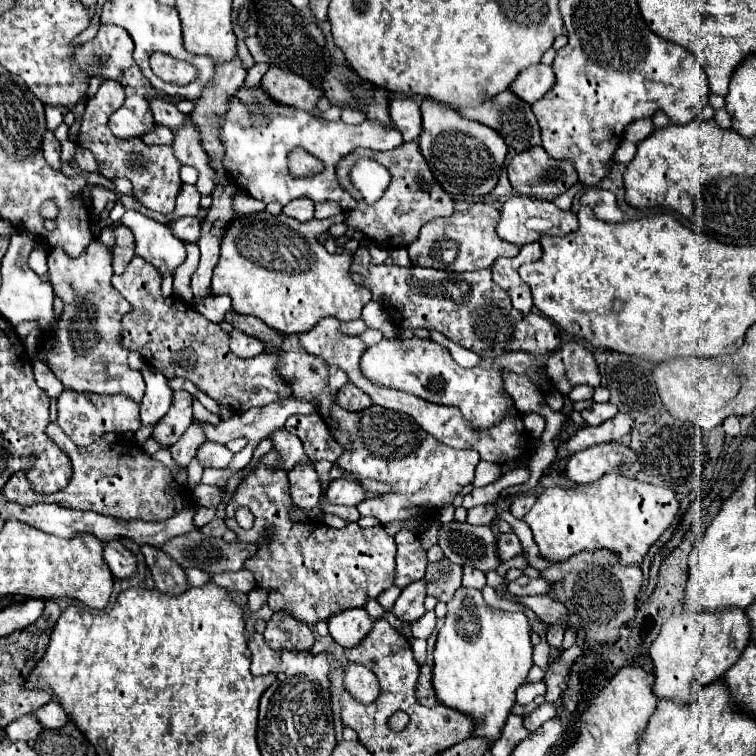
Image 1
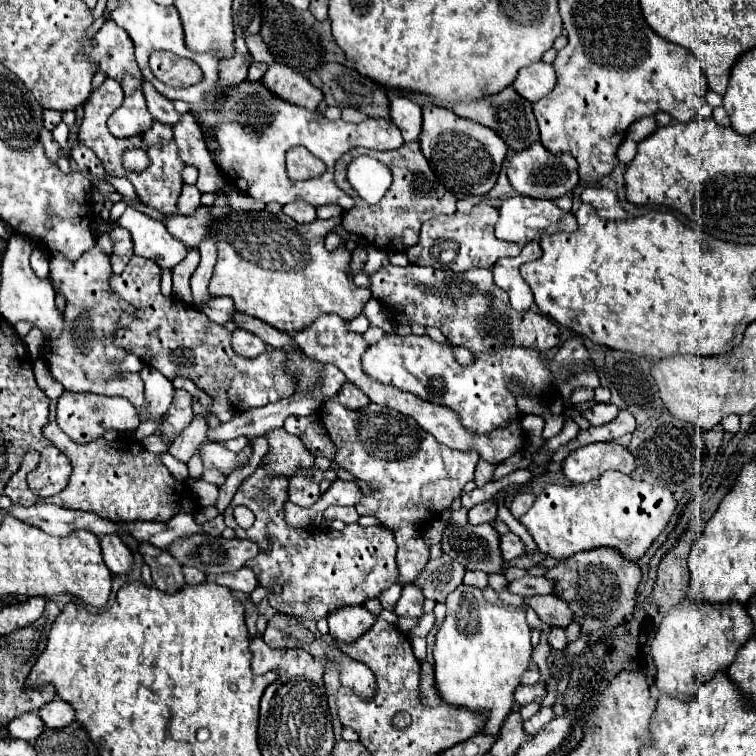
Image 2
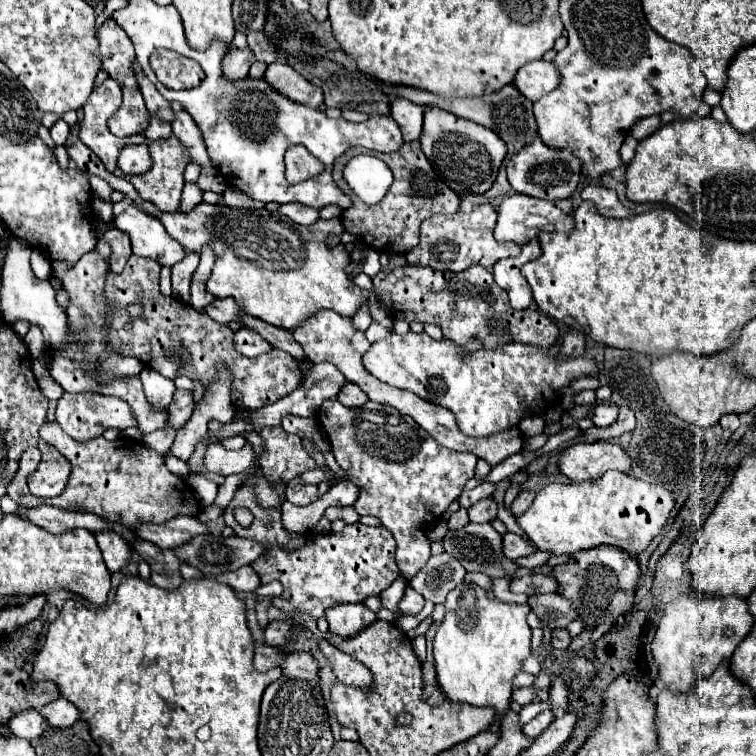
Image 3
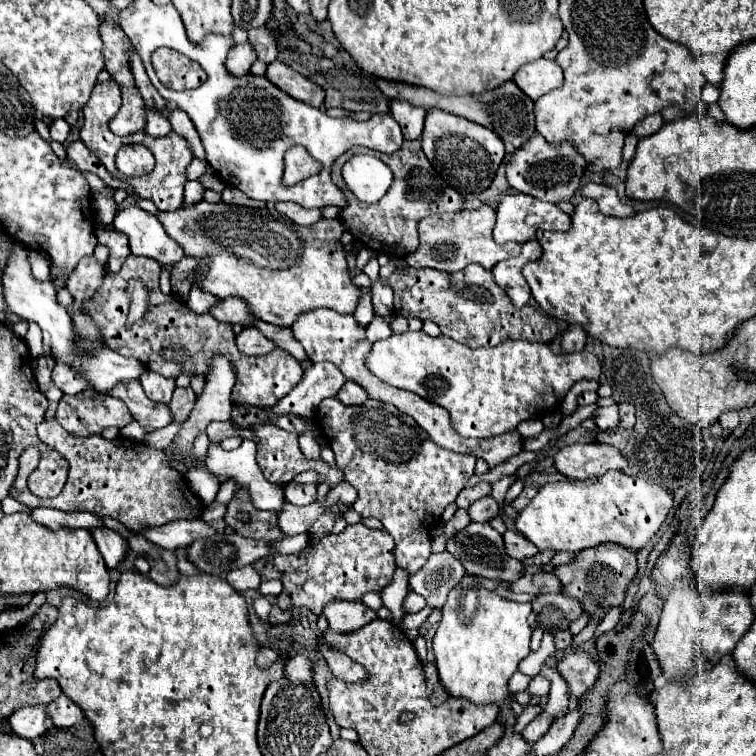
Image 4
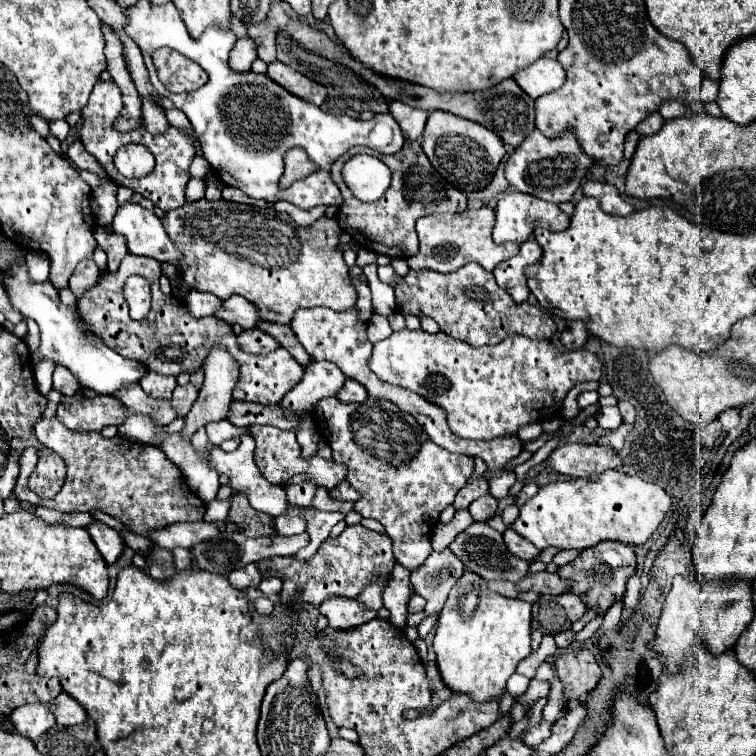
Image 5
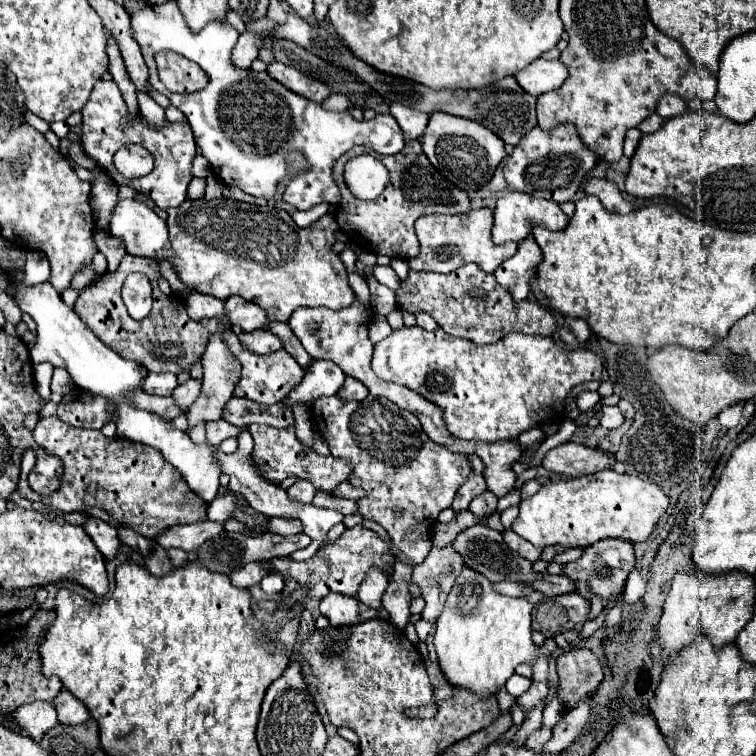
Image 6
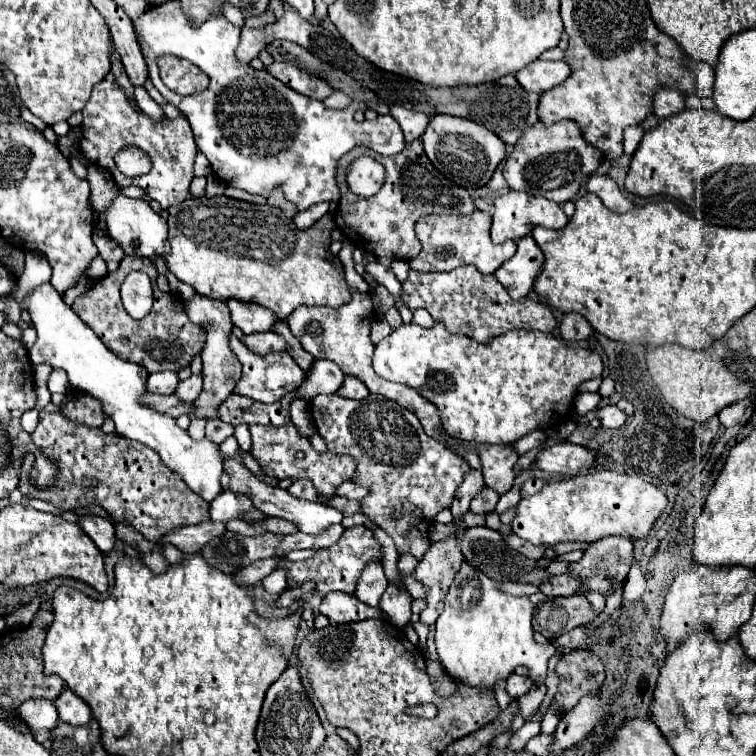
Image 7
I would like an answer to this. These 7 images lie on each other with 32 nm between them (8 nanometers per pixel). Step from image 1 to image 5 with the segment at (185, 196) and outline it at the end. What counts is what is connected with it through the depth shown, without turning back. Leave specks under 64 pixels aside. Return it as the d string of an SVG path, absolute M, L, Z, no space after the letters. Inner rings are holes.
M192 178L192 180L188 182L188 188L186 188L186 200L188 200L188 202L194 202L194 200L204 198L204 188L206 188L206 182L204 182L204 180Z

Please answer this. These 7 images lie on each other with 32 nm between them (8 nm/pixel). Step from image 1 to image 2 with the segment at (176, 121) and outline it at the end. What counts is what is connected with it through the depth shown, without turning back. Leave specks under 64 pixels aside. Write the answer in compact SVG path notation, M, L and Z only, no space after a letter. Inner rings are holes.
M142 80L142 90L144 90L144 98L146 98L146 104L148 104L148 110L150 114L154 116L154 120L158 122L164 122L164 124L170 124L174 126L178 122L178 112L174 110L172 102L164 96L160 96L160 92L152 86L152 82L148 80Z

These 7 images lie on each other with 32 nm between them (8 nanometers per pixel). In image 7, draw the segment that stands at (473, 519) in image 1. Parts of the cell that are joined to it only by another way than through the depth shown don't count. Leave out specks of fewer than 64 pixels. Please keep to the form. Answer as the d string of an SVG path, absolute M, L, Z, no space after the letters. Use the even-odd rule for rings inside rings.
M486 486L486 488L482 488L482 490L474 496L470 510L476 512L476 514L488 514L488 512L492 512L492 510L496 508L498 498L500 498L500 494L498 494L496 490L492 490L492 488Z

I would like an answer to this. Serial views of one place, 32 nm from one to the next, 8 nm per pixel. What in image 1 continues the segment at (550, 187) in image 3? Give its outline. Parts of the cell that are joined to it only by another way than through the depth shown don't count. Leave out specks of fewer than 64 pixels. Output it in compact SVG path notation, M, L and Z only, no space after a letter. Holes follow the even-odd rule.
M532 146L532 148L516 154L508 164L508 178L510 178L512 188L518 194L530 196L530 198L542 198L542 200L554 200L578 182L574 164L570 160L552 158L542 146Z

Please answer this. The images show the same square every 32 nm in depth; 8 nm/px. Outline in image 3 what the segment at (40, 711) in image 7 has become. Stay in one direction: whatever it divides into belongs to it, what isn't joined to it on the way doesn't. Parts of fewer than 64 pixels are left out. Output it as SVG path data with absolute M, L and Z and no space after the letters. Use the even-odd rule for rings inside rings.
M28 708L24 712L18 712L10 718L8 722L10 730L14 736L24 738L24 740L34 740L38 736L42 736L42 732L46 728L50 728L48 720L40 714L40 708Z

